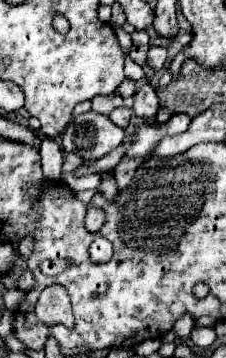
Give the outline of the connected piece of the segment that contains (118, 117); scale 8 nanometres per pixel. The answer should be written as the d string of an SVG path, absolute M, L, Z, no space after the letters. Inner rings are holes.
M120 106L120 108L116 108L116 110L110 114L110 120L112 120L114 124L118 124L120 128L126 128L128 122L130 122L130 116L132 116L132 110L128 110L126 106Z

